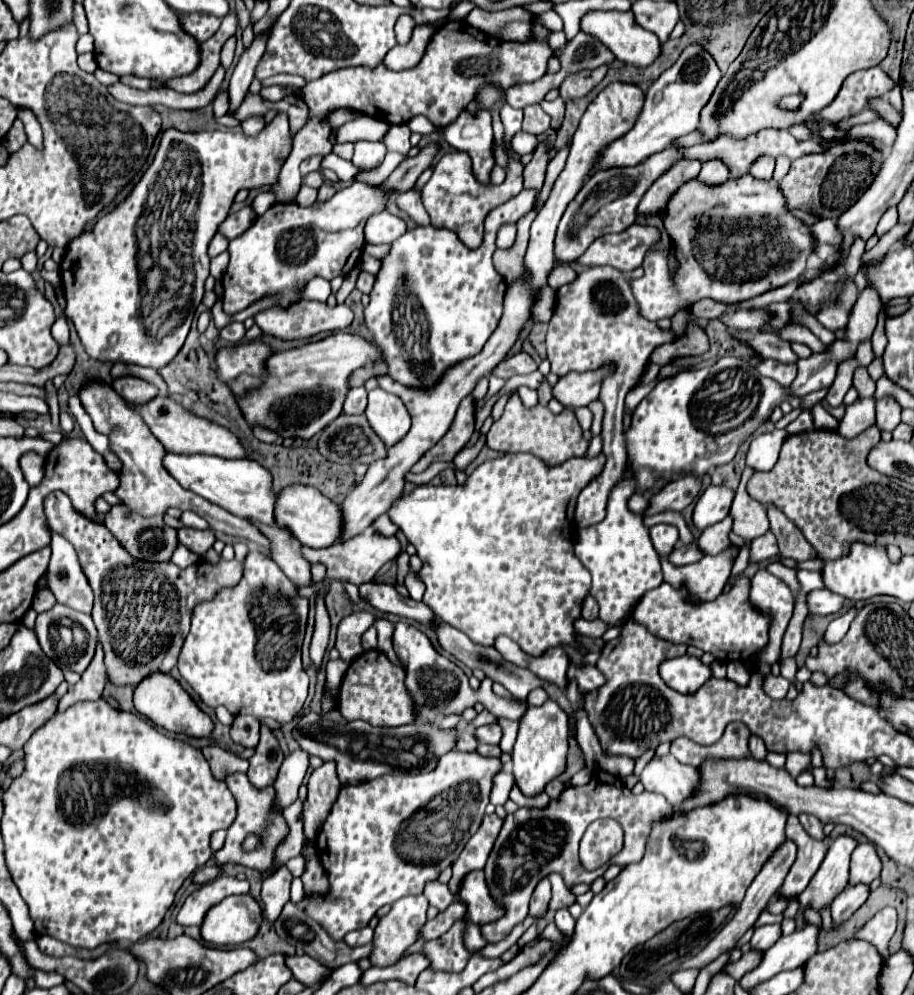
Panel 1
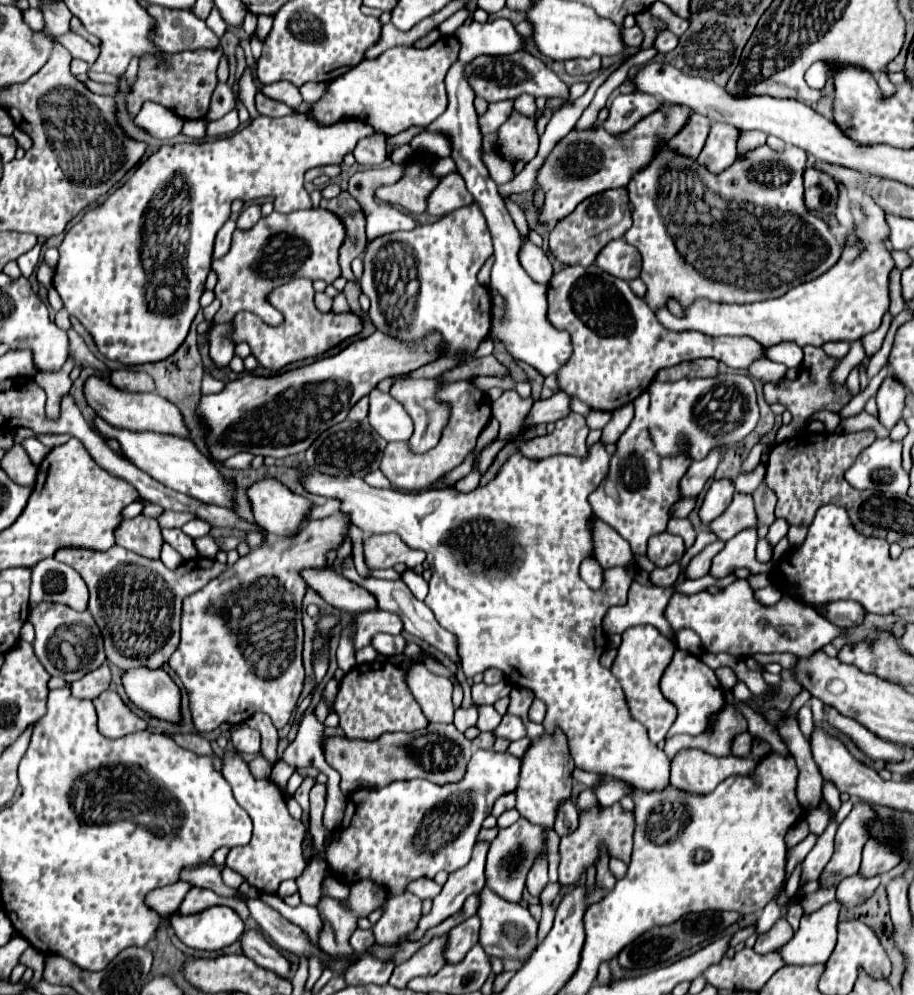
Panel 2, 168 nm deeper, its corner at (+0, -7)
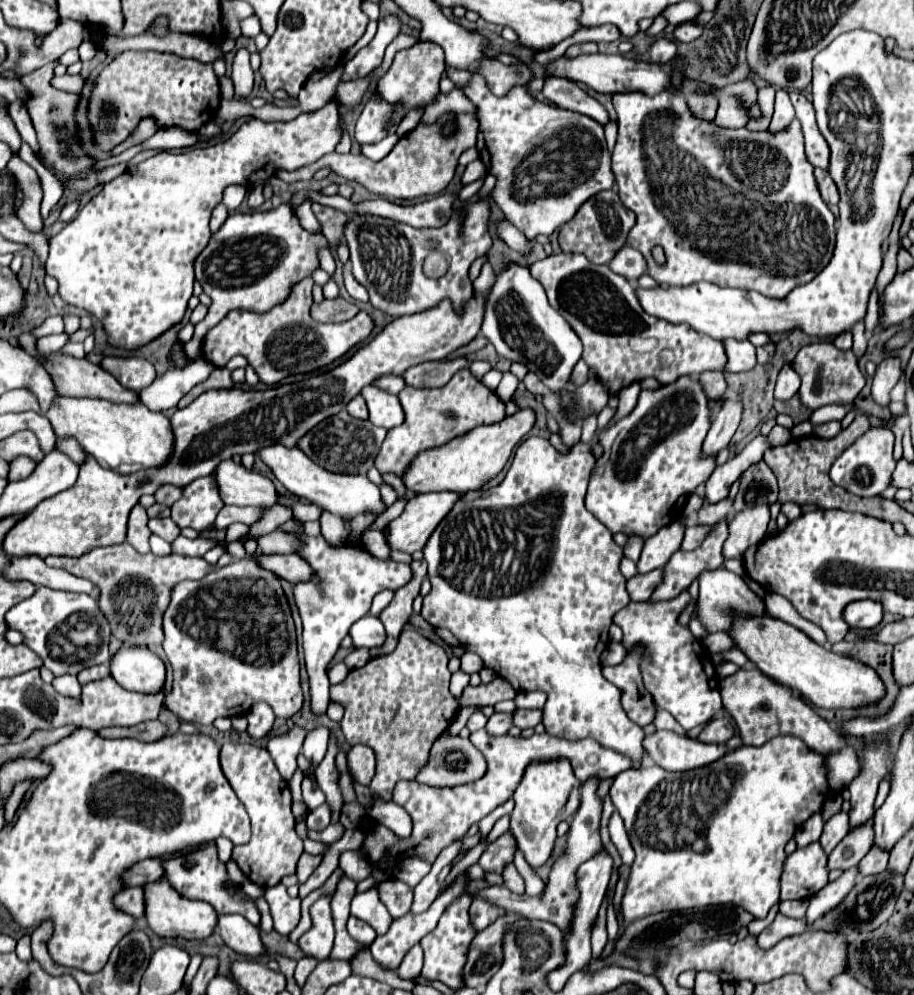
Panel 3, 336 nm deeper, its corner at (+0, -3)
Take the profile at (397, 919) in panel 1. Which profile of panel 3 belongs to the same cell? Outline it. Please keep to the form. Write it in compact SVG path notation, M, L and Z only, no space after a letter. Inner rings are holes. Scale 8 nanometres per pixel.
M384 880L376 886L380 902L386 906L392 918L400 918L408 914L412 904L412 888L400 880Z

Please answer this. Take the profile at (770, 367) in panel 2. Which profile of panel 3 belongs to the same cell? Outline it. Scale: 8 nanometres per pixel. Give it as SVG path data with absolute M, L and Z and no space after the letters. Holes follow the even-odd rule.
M722 340L726 350L724 372L746 372L756 366L756 348L748 340Z

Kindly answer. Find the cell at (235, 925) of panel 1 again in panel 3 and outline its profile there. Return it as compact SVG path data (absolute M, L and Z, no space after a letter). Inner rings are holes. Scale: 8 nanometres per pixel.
M156 880L150 884L144 884L144 908L146 908L146 920L154 934L162 938L208 938L216 928L216 912L212 912L210 904L190 900L176 892L168 880Z

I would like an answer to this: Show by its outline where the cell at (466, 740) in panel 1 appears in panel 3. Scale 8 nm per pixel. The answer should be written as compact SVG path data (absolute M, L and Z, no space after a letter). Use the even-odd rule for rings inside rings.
M496 712L494 716L490 716L486 728L488 728L488 732L492 732L494 736L506 734L506 732L512 728L512 712L508 712L508 714L498 714L498 712Z

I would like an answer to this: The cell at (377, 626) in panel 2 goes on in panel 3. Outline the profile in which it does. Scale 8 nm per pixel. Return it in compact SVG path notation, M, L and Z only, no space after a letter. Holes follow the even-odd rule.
M424 560L412 562L412 570L414 570L412 580L404 588L396 590L394 600L380 614L382 624L386 628L386 641L381 647L375 647L369 650L371 658L388 654L396 648L398 636L400 636L404 624L408 622L408 618L412 614L412 602L420 594L420 584L426 578L426 564L424 564Z

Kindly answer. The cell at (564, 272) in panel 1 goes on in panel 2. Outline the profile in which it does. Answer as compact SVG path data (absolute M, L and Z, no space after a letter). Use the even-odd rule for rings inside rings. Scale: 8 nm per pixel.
M526 242L520 248L520 264L532 276L532 280L536 280L538 284L546 284L546 286L550 284L554 276L554 268L542 248L534 246L532 242Z

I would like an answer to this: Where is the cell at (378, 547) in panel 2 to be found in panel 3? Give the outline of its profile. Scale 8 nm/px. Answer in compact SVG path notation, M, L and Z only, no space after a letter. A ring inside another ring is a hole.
M428 492L428 494L418 494L418 496L410 498L404 512L384 528L384 534L386 534L390 548L402 550L408 554L422 550L426 546L430 534L444 520L444 516L448 516L448 512L454 508L454 504L460 498L462 498L462 494L458 494L458 492Z

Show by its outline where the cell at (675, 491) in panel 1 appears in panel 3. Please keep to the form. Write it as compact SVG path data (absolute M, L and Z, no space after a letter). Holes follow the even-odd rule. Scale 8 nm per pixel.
M724 398L720 404L720 410L716 412L712 420L712 428L708 430L708 436L704 440L704 454L712 456L718 454L724 446L730 444L742 414L742 400L740 398Z

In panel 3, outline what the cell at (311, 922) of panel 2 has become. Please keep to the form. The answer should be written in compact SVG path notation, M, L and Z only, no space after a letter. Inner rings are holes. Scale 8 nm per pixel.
M322 896L310 906L310 918L312 928L304 932L298 940L298 948L316 960L324 960L324 956L330 956L332 944L334 944L334 918L330 910L332 896Z

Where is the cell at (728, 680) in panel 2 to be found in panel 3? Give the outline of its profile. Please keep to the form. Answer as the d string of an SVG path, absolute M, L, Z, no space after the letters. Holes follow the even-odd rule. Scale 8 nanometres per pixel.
M740 668L738 672L734 672L732 676L720 682L720 694L722 694L724 710L734 718L744 746L762 746L776 736L792 734L800 738L804 744L808 744L810 748L830 754L828 756L828 778L830 778L832 790L844 790L852 782L852 776L856 776L856 772L860 770L856 750L846 744L844 736L840 736L840 732L830 728L828 722L820 718L788 686L774 682L772 678L764 676L760 670L756 672L752 668Z

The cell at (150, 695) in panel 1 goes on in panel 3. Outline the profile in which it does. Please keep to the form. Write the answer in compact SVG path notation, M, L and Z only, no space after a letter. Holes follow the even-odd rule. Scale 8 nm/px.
M120 646L110 658L110 674L124 690L158 692L164 688L164 662L146 646Z

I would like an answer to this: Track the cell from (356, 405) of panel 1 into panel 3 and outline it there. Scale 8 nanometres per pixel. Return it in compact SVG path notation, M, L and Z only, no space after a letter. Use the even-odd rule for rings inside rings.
M356 396L356 398L346 406L346 410L348 410L348 414L354 416L354 418L360 418L360 420L368 418L368 408L366 408L366 402L364 402L362 396Z

